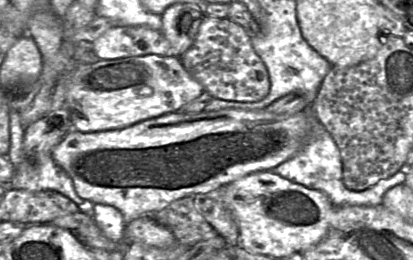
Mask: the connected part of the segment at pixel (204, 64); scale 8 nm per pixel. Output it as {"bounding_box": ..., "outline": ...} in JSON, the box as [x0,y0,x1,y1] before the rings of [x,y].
{"bounding_box":[179,17,269,102],"outline":[[[205,17],[193,45],[179,59],[188,74],[215,99],[257,102],[269,92],[268,71],[252,46],[251,36],[227,18]]]}

